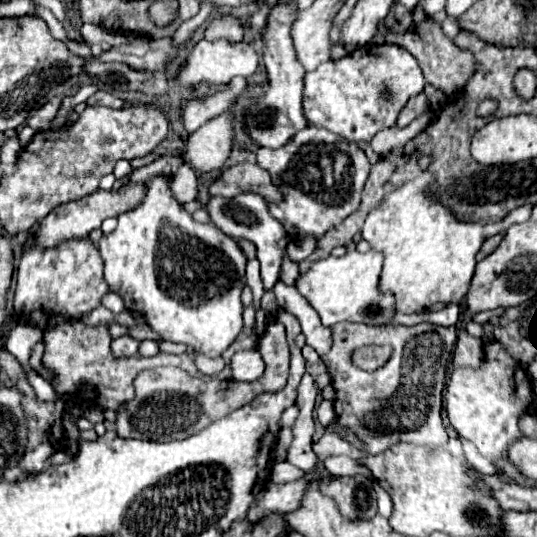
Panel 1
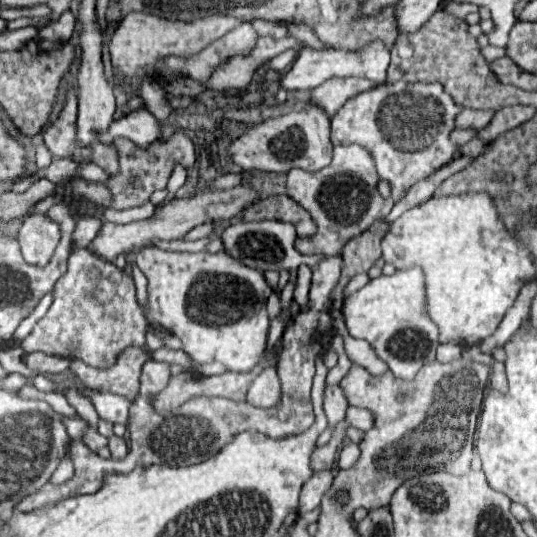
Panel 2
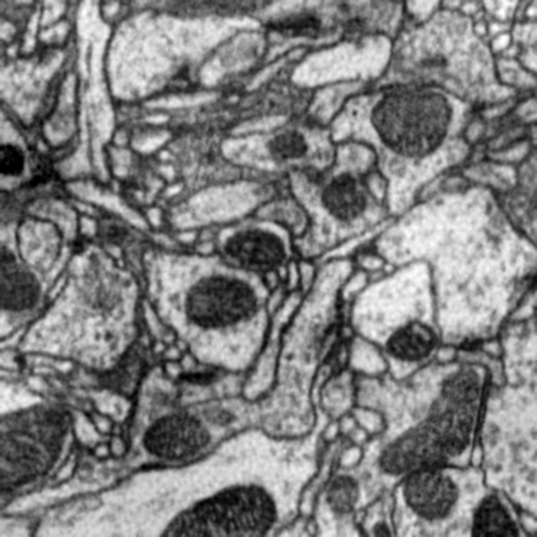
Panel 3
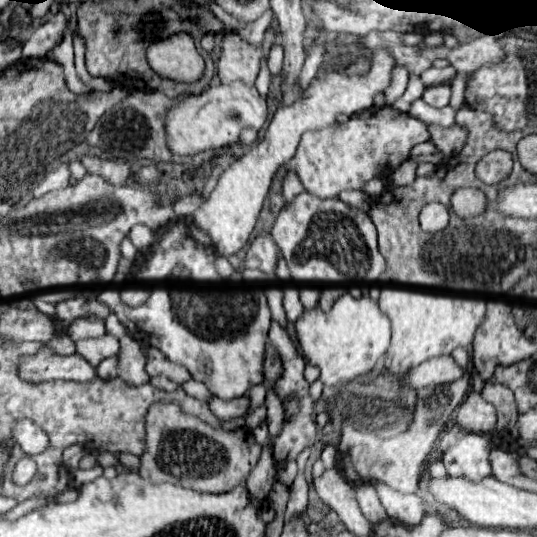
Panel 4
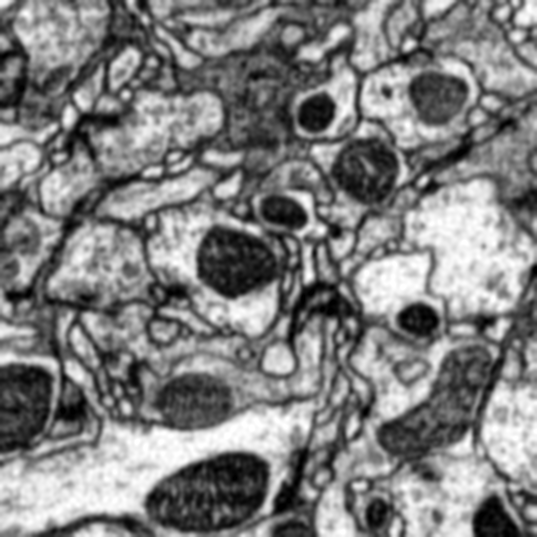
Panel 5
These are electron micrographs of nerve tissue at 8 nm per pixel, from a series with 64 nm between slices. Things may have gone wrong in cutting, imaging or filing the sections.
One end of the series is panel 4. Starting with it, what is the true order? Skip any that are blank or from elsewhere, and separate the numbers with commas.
4, 1, 5, 2, 3

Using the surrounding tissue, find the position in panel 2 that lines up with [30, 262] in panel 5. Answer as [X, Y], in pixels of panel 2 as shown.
[15, 313]

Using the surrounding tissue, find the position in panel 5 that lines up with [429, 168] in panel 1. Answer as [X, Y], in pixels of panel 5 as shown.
[479, 176]

